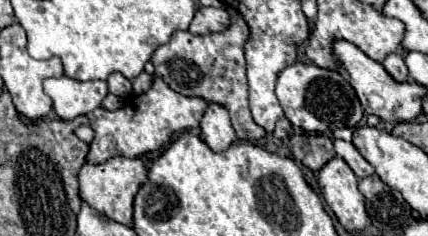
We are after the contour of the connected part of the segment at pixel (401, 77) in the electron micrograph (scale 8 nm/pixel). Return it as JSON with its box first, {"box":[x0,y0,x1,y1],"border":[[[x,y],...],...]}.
{"box":[381,53,409,83],"border":[[[391,53],[391,55],[387,55],[385,61],[383,61],[381,65],[385,67],[385,71],[387,71],[395,81],[403,83],[403,81],[409,79],[409,71],[407,71],[405,61],[403,61],[403,57],[401,57],[399,53]]]}

